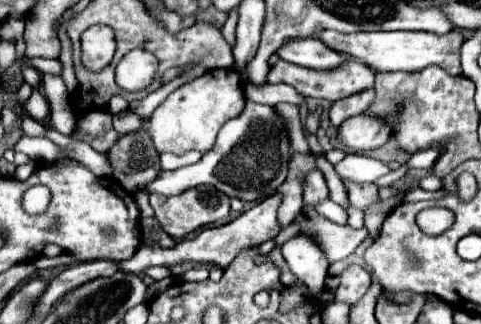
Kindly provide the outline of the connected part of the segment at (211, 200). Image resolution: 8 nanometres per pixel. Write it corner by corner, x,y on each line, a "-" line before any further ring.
209,185
187,189
181,195
173,195
173,197
151,193
149,201
151,201
151,207
153,207
155,217
161,223
161,227
175,239
183,239
185,235
193,233
195,229
217,223
229,215
229,197

